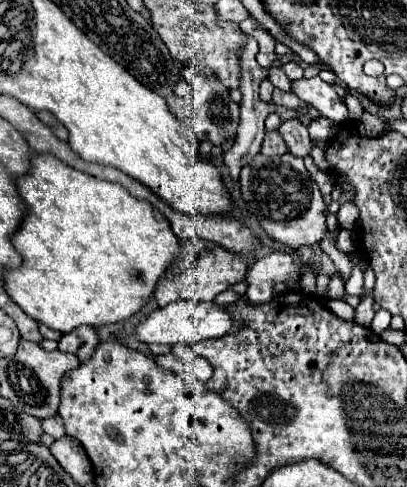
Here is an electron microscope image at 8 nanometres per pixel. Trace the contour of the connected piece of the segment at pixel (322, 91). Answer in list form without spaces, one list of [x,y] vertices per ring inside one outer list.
[[[319,76],[315,78],[301,78],[291,84],[291,92],[303,100],[305,104],[311,104],[313,108],[319,108],[321,116],[327,116],[333,122],[343,122],[349,118],[347,106],[339,100],[331,84],[323,82]]]

